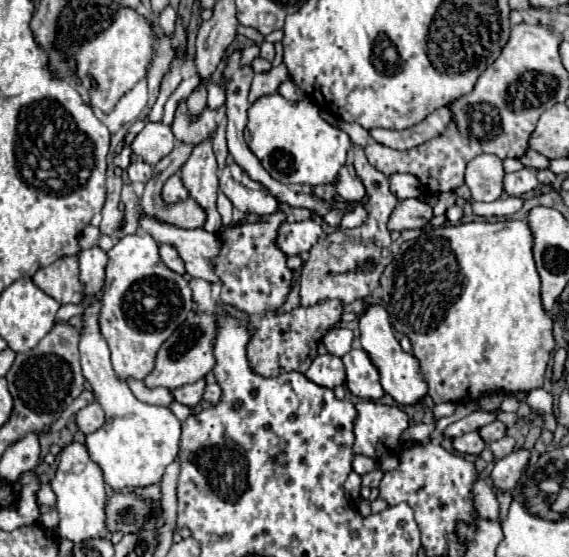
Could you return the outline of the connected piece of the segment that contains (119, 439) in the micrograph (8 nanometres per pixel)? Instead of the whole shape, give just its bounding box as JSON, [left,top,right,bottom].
[78,246,182,490]

